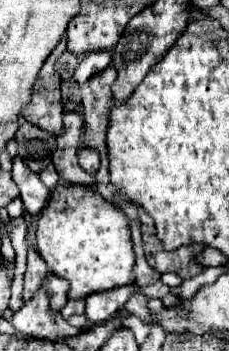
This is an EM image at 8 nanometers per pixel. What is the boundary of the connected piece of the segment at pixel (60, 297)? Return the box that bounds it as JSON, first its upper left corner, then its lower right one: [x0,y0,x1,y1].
[41,274,69,310]

